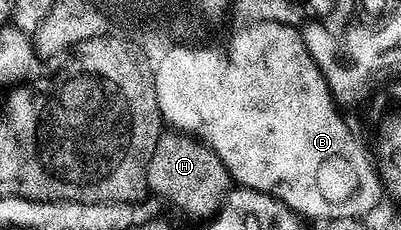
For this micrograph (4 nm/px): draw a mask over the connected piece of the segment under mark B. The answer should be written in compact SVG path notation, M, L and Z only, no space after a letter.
M277 19L275 21L253 21L243 26L241 33L236 33L228 41L228 50L219 53L215 47L208 47L202 55L186 55L184 49L179 49L176 54L162 58L160 64L161 78L156 88L156 98L160 108L160 116L165 122L170 121L175 130L189 135L195 135L205 145L209 145L222 159L229 178L237 186L246 189L257 189L259 193L268 193L276 197L283 205L297 207L296 205L356 205L355 212L368 213L382 198L382 184L373 159L368 149L360 145L350 133L343 113L338 108L338 103L332 97L330 87L318 71L310 51L306 47L301 30L291 29L288 23Z

